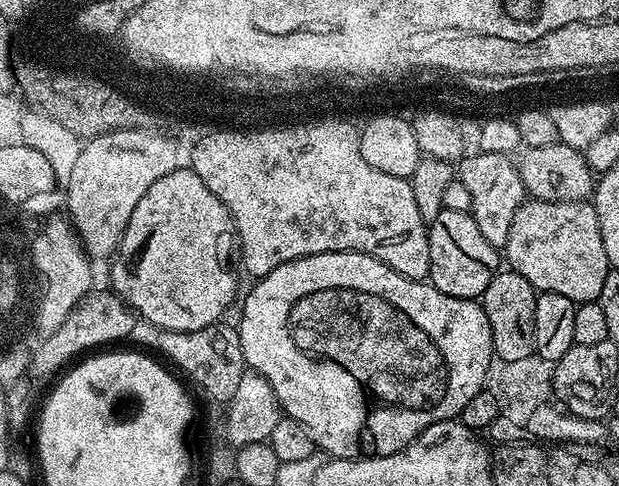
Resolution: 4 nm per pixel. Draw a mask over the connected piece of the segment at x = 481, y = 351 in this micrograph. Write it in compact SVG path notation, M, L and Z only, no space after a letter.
M331 251L286 261L268 275L259 276L253 283L256 284L249 289L248 296L244 299L244 308L240 311L240 323L238 322L242 357L251 370L270 381L270 389L274 389L274 397L280 402L281 412L287 418L304 425L306 433L310 433L321 452L325 451L325 456L333 459L358 459L398 453L403 447L413 443L430 425L456 419L466 401L485 390L488 370L494 356L490 321L486 321L483 306L475 299L450 297L433 287L431 282L407 279L402 273L390 269L390 265L361 251Z

